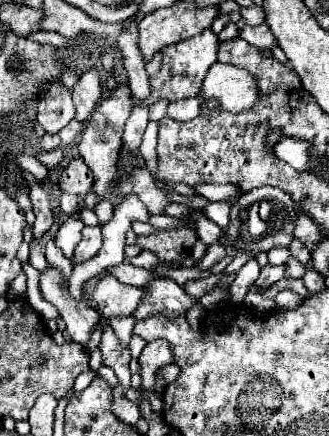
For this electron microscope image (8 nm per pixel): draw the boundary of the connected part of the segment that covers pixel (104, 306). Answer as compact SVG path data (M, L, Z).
M112 274L102 276L92 296L84 294L86 300L92 298L92 302L96 302L96 310L100 312L102 318L130 316L138 308L138 304L144 300L144 296L146 296L144 288L120 284L118 280L114 280Z

